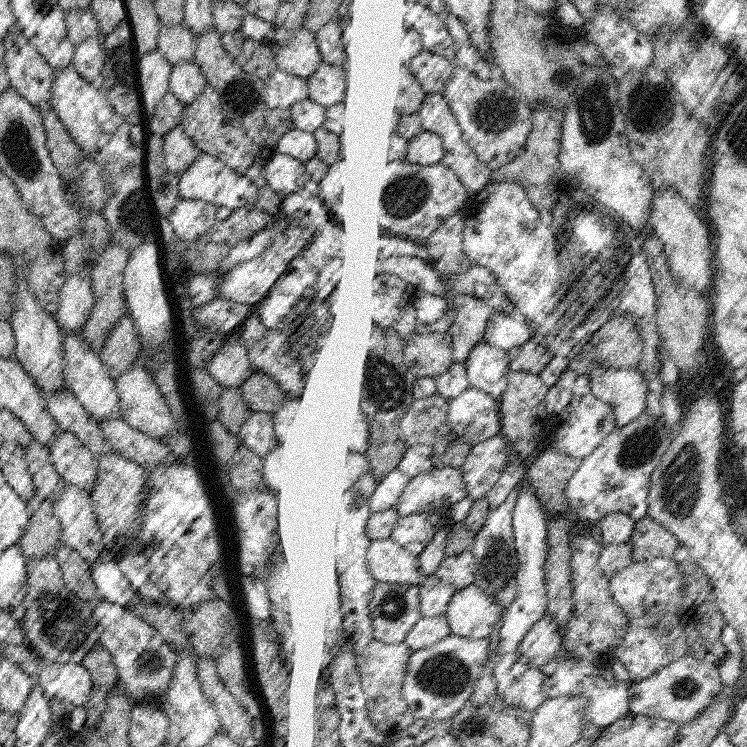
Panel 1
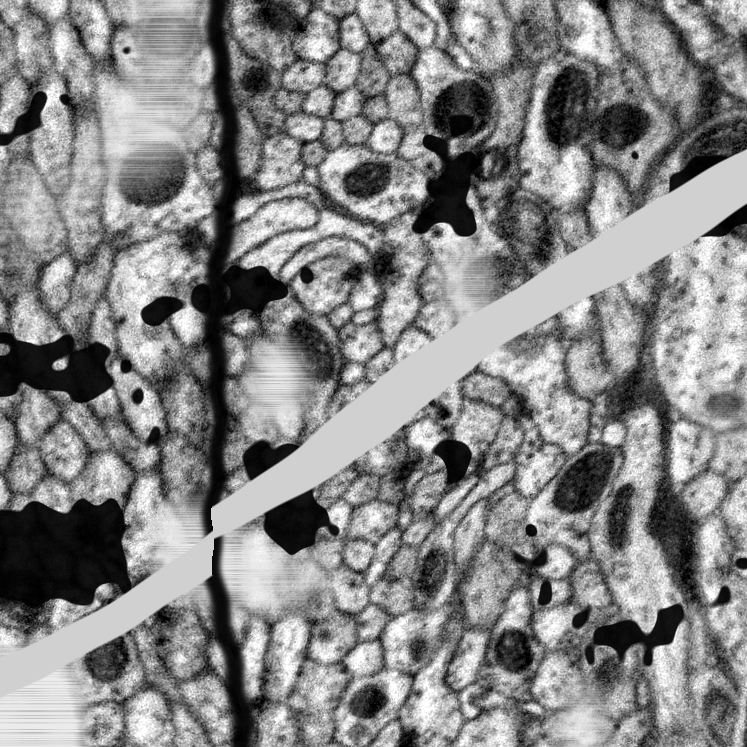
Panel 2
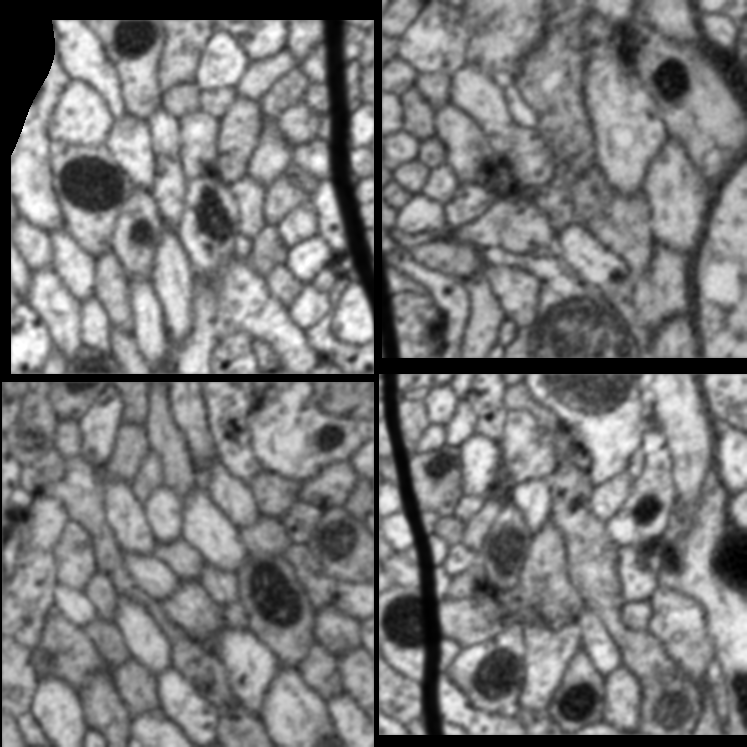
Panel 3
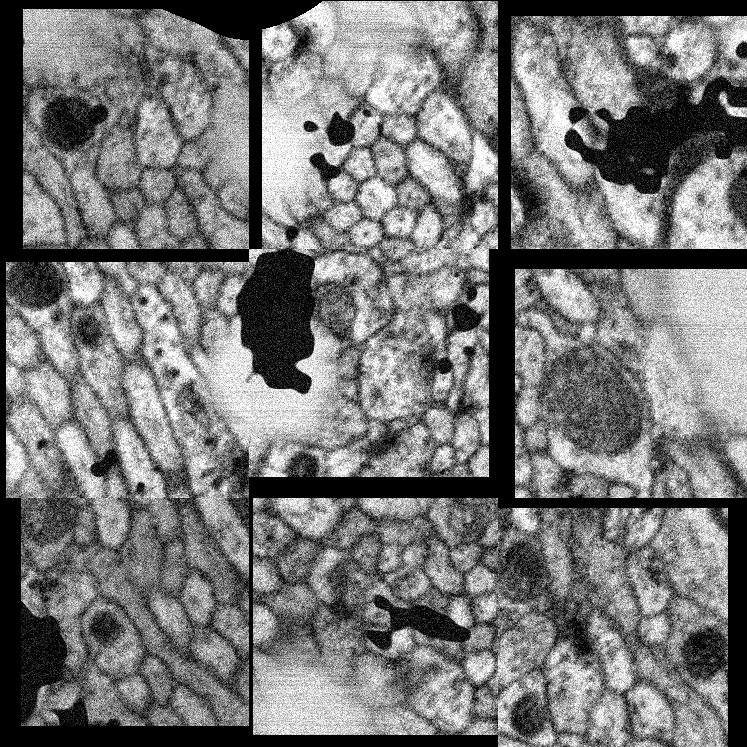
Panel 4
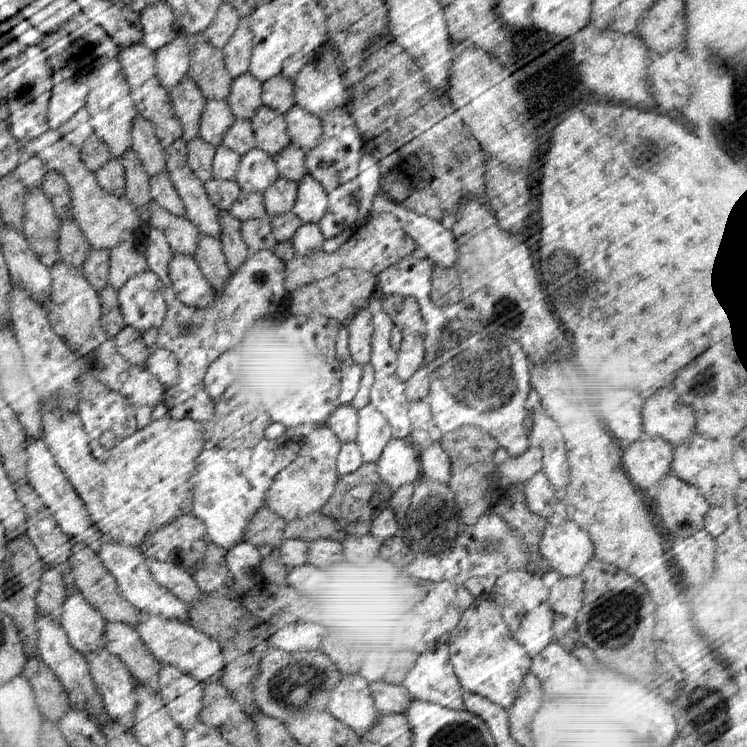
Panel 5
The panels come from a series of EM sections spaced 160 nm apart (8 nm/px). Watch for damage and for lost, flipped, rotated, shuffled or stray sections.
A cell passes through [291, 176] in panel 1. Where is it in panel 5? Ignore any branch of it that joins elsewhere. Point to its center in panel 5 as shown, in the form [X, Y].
[256, 294]

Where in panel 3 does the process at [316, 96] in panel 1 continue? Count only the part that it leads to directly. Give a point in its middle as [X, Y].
[386, 111]

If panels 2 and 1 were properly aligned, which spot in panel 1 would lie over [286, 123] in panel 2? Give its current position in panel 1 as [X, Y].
[281, 136]

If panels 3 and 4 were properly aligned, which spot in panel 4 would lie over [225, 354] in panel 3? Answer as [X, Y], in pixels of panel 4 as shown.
[191, 428]

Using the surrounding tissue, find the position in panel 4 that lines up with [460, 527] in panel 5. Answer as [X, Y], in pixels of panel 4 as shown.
[547, 556]

